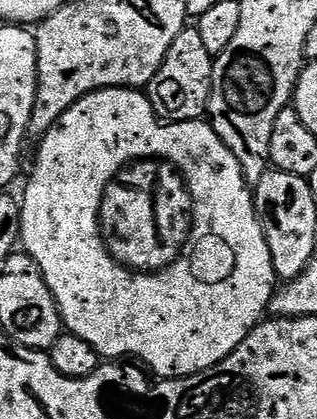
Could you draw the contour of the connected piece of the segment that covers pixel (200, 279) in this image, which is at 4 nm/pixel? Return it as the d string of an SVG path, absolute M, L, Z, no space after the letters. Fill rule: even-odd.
M98 89L94 93L84 95L75 103L75 105L68 107L68 111L64 111L64 115L60 115L58 122L56 122L49 131L41 134L39 141L42 142L39 143L38 154L34 157L34 170L31 171L30 178L26 181L26 190L24 190L23 193L20 193L20 204L22 206L22 236L20 238L20 245L25 253L40 267L40 271L44 275L44 283L48 283L48 287L52 291L52 295L58 304L58 310L62 316L63 326L80 339L84 339L84 343L92 343L92 347L103 358L126 359L122 357L139 357L139 359L147 365L145 368L149 370L151 374L157 375L162 379L187 377L193 373L199 373L205 369L212 368L213 365L219 365L225 357L232 355L232 351L236 351L236 347L240 347L240 343L244 343L244 339L258 326L259 321L267 316L270 308L270 300L273 299L276 292L276 278L274 275L274 268L272 267L272 255L268 251L268 243L266 242L266 236L262 230L262 222L259 221L257 213L254 212L254 199L251 190L248 188L246 180L244 179L244 175L242 174L240 163L236 163L236 155L232 155L232 151L228 151L228 147L224 147L224 143L216 135L216 131L211 127L209 120L199 119L197 121L171 121L169 123L163 123L158 114L155 113L150 98L145 92L137 89ZM157 160L167 161L168 164L175 165L175 167L182 172L183 179L190 181L190 189L185 185L183 179L176 173L171 175L169 181L169 179L158 170ZM173 205L178 209L182 209L182 229L186 233L190 232L190 238L187 239L186 246L183 247L182 254L178 257L179 266L174 265L173 259L166 254L170 249L170 245L166 240L173 235L173 227L170 225L158 226L158 221L170 221L173 219Z

